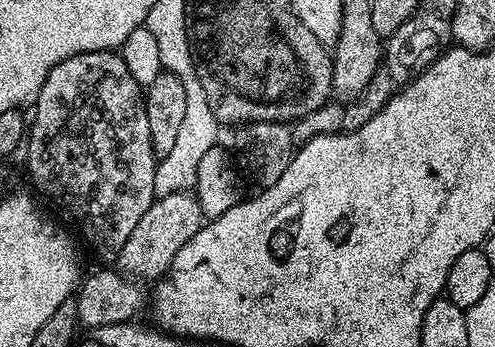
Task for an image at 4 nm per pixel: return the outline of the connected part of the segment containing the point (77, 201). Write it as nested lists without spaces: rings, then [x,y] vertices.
[[[109,50],[107,52],[83,52],[74,54],[74,58],[66,58],[66,62],[58,62],[46,74],[46,82],[42,82],[42,90],[38,94],[34,105],[32,118],[30,116],[30,135],[26,140],[28,148],[28,176],[32,179],[32,184],[48,200],[53,200],[66,215],[72,219],[72,224],[84,235],[84,240],[100,256],[119,257],[122,246],[126,246],[126,238],[130,238],[130,233],[134,226],[138,226],[138,221],[146,210],[150,210],[152,201],[156,199],[154,190],[154,174],[158,163],[158,153],[154,147],[154,122],[146,118],[144,109],[145,89],[126,70],[126,62],[119,51]]]

